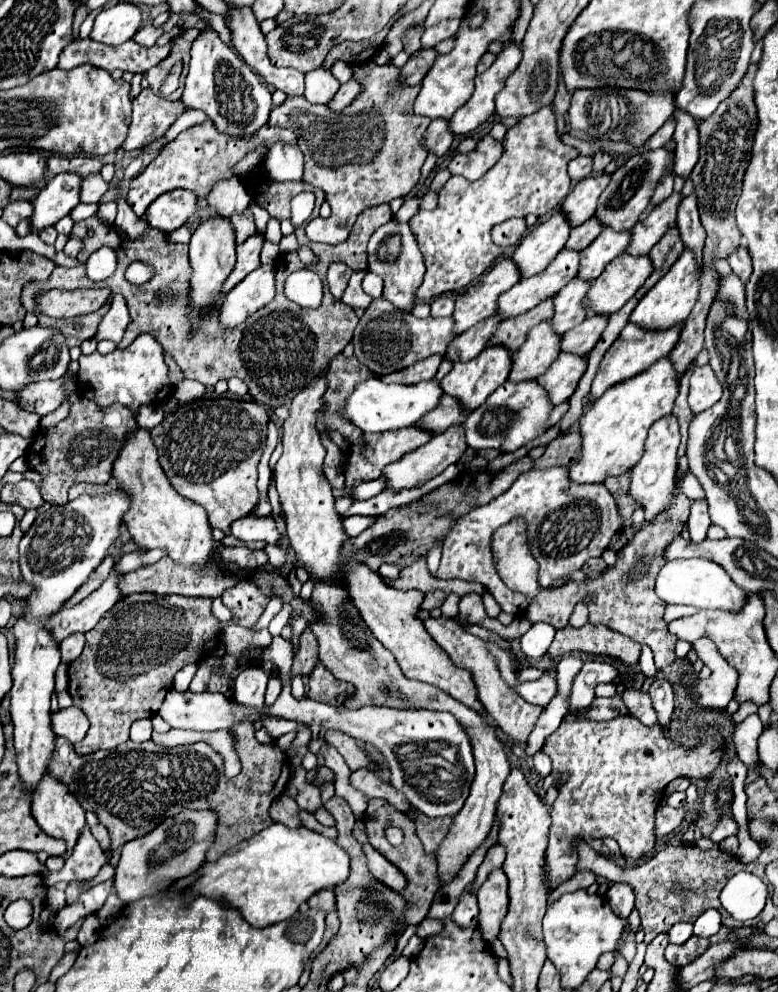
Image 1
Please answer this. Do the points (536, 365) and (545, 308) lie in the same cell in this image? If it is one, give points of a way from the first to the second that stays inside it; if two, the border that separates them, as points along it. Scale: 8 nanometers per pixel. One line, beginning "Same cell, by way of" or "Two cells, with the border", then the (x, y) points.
Two cells, with the border (513, 351), (517, 351), (525, 343), (526, 337), (528, 336), (529, 330), (531, 328), (534, 328), (537, 324), (540, 324), (543, 320), (550, 321)

